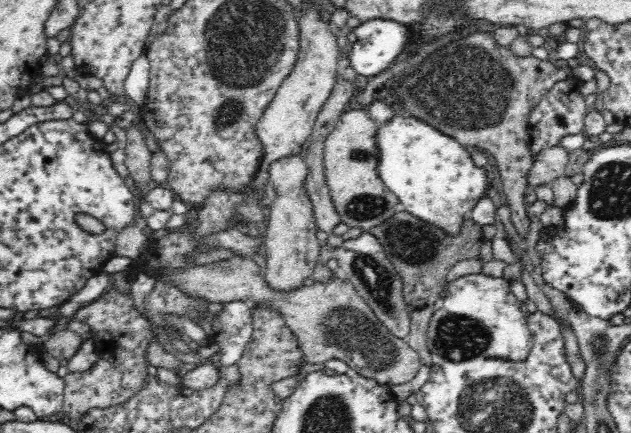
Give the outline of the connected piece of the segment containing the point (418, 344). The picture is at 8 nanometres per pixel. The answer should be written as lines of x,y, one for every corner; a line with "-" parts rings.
433,304
426,308
418,308
410,313
410,334
404,338
405,342
419,354
421,364
429,367
432,366
432,357
426,339
430,320
432,319
433,313
435,313
438,308
439,305

